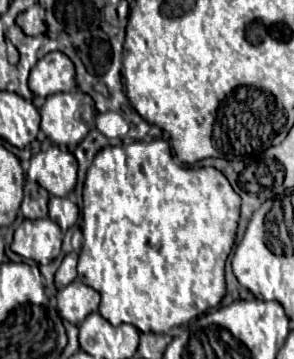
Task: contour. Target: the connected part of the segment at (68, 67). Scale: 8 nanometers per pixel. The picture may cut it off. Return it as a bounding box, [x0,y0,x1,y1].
[30,52,76,96]

